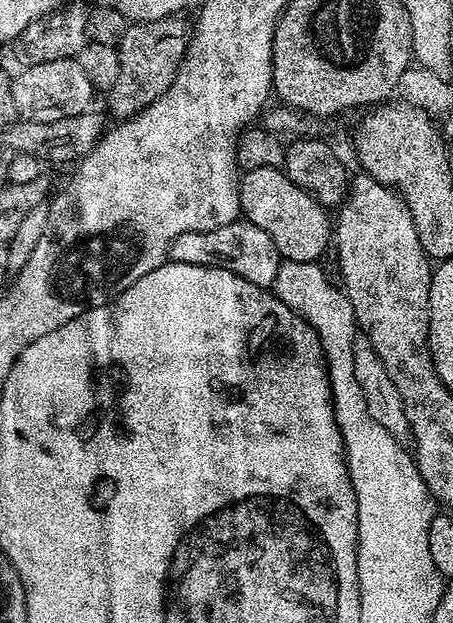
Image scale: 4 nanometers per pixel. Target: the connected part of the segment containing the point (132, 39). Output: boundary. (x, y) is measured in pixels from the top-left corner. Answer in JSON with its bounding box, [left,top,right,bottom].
[107,16,191,120]

